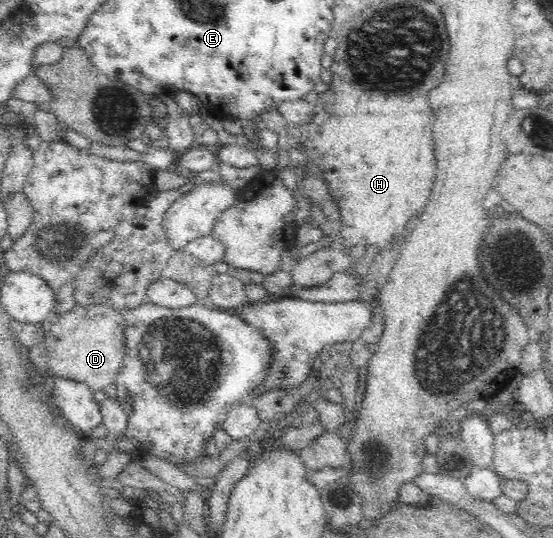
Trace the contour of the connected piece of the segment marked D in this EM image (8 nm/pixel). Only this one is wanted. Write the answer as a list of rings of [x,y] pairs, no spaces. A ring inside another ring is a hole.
[[[76,304],[69,312],[54,315],[53,324],[49,332],[47,332],[43,338],[43,345],[45,348],[46,375],[85,383],[89,387],[89,389],[93,392],[103,391],[105,386],[109,386],[109,384],[113,384],[116,382],[117,374],[119,374],[119,370],[123,368],[123,361],[126,356],[125,330],[126,330],[125,315],[122,312],[118,311],[117,309],[111,308],[110,306],[103,304],[94,304],[89,306],[81,306]]]

